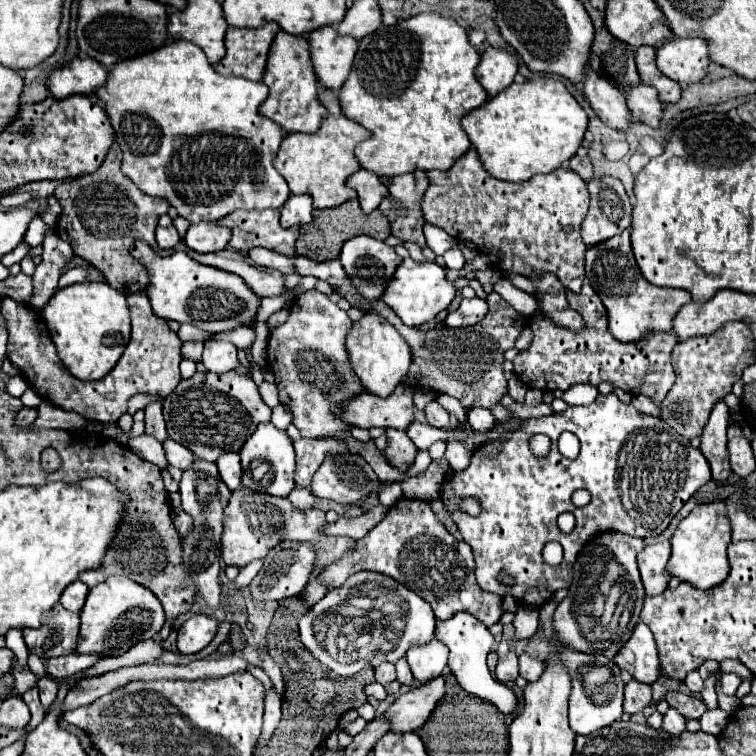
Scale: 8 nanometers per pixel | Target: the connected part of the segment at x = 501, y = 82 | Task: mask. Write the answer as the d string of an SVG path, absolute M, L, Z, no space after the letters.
M489 46L481 54L481 62L475 74L481 86L487 90L487 94L495 96L513 84L513 78L517 74L517 56L503 48Z

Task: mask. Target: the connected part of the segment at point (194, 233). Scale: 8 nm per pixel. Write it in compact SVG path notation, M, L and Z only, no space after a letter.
M199 222L189 226L183 240L195 252L219 252L227 248L231 230L219 226L217 222Z

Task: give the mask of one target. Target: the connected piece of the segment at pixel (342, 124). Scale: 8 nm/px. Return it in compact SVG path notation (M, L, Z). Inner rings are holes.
M321 88L317 100L327 108L327 118L321 128L315 134L287 134L277 150L275 168L287 180L291 194L309 194L313 198L313 208L333 208L357 198L355 190L351 190L345 180L359 170L353 148L367 140L369 132L341 114L341 106L333 90Z

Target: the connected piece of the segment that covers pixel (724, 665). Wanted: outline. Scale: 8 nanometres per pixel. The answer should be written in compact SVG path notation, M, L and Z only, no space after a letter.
M724 660L720 662L720 670L723 672L734 672L739 674L742 678L753 679L754 675L740 662L736 660Z

